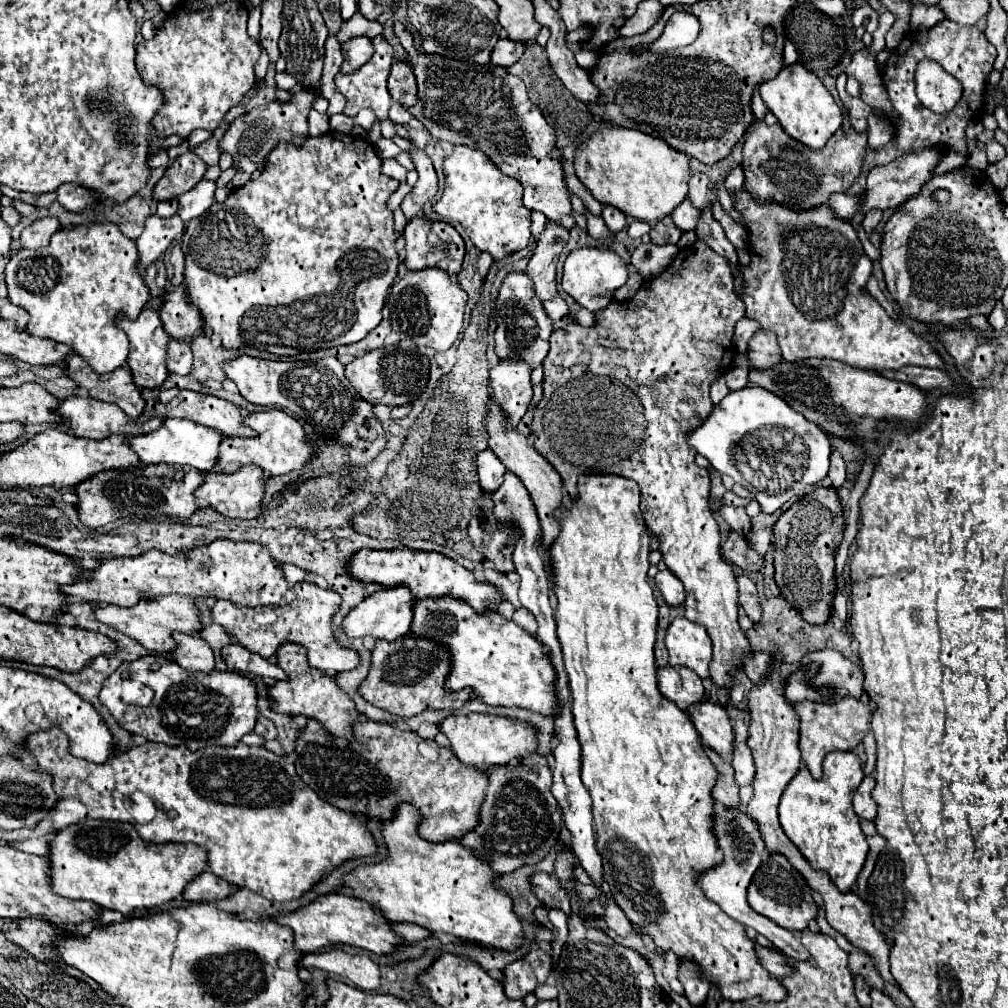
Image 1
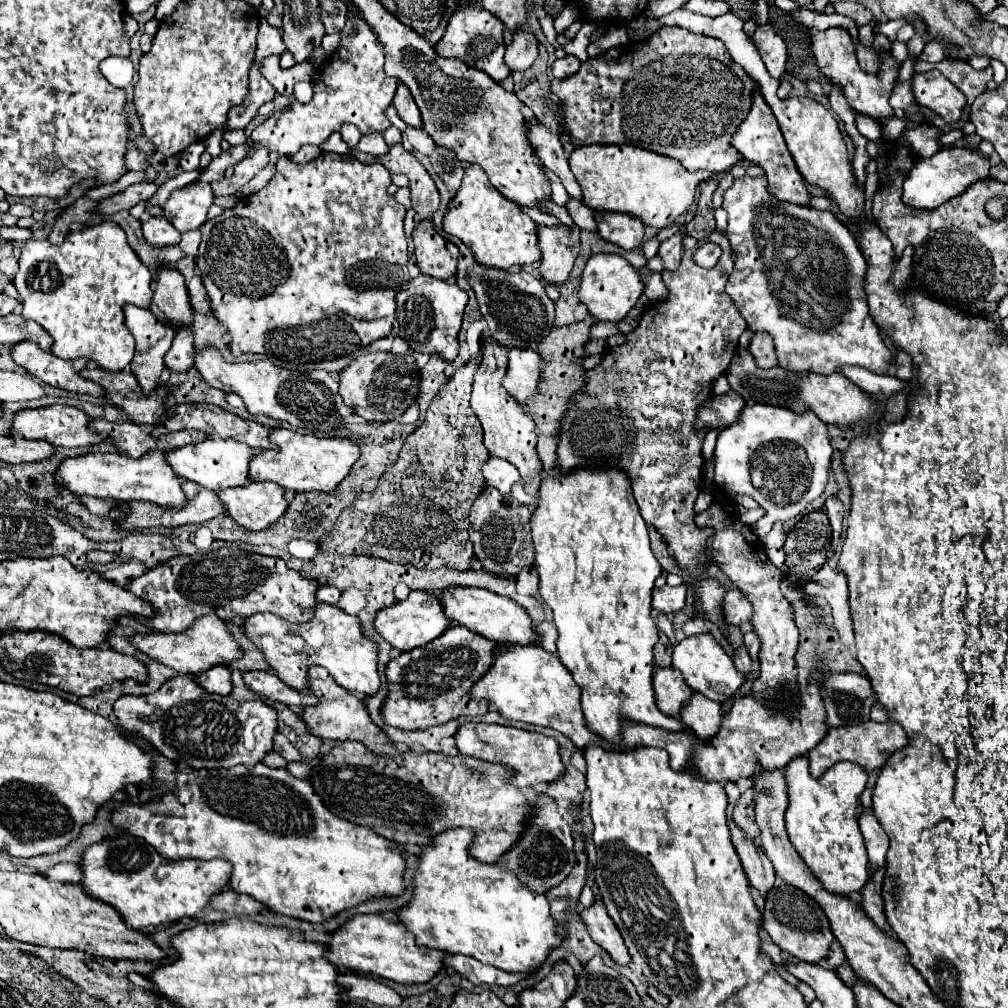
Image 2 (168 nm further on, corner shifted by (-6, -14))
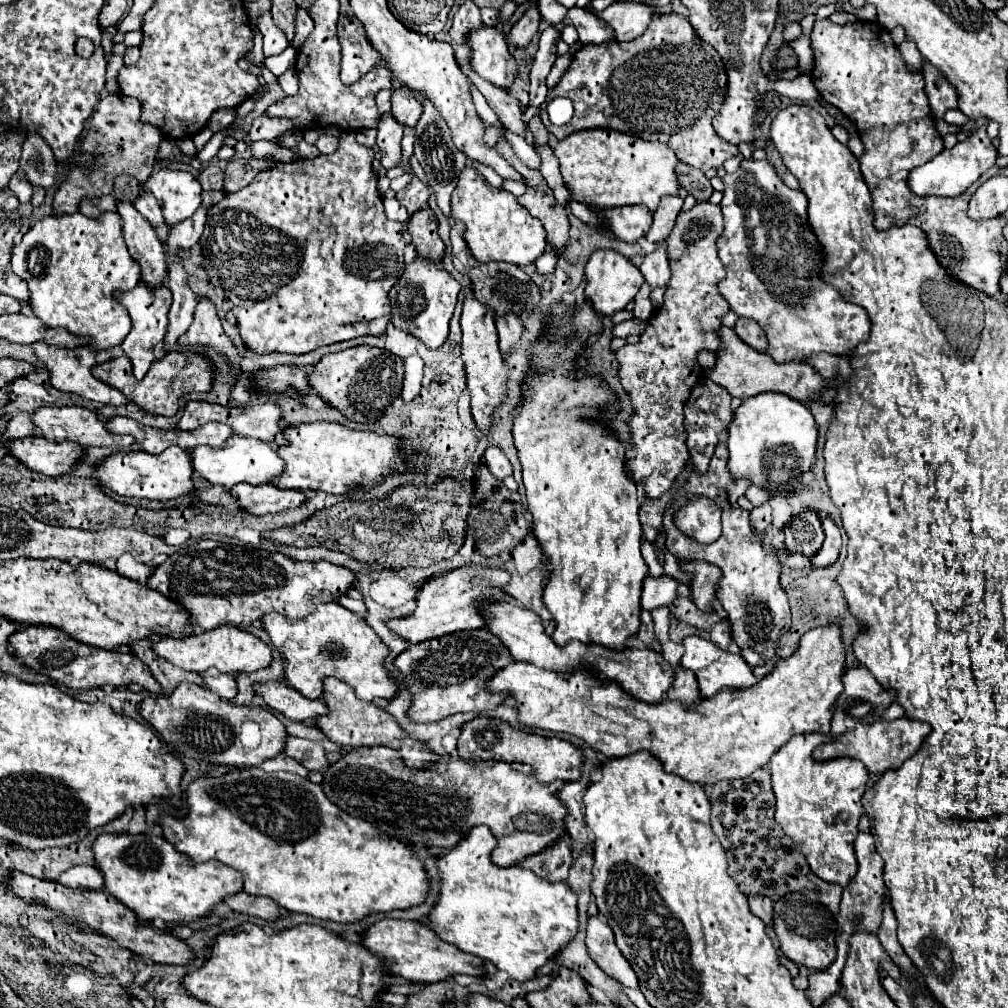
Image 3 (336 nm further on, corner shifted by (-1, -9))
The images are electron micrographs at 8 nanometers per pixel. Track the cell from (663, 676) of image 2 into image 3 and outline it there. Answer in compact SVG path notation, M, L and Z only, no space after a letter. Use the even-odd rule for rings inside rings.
M496 600L496 602L482 602L480 610L486 628L496 634L502 644L510 650L514 660L526 660L538 668L546 670L556 670L556 672L570 672L576 668L588 668L598 674L598 678L606 678L612 682L618 682L628 694L634 698L648 702L648 704L658 704L666 698L666 692L674 684L674 668L670 662L656 650L638 650L638 648L626 648L626 650L608 650L604 646L586 646L582 642L570 642L566 648L558 648L550 636L544 634L544 626L538 614L514 606L512 602L506 600Z

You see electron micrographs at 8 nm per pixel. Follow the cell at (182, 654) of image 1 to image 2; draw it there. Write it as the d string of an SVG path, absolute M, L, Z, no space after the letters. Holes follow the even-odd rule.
M225 665L219 667L211 667L209 671L203 671L199 675L195 675L195 681L201 683L203 689L207 689L209 693L219 693L219 695L229 695L233 691L233 683L231 683L231 671Z

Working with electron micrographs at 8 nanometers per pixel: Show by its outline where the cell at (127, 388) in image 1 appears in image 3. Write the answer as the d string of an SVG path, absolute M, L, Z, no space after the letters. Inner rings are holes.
M192 350L170 352L166 358L156 360L154 368L150 368L146 378L140 380L140 382L134 378L132 364L130 364L130 360L126 356L112 358L112 360L104 362L104 364L94 364L92 374L98 380L118 388L130 402L138 404L140 410L150 412L150 414L160 414L160 416L174 416L178 412L178 398L182 394L193 391L208 392L210 384L212 384L212 372L210 372L210 366L208 366L206 358L192 352Z

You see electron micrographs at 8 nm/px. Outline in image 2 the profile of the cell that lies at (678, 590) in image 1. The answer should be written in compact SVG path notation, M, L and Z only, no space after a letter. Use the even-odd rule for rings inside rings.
M663 585L659 589L653 589L651 605L661 613L677 613L685 607L685 593L687 593L685 585L679 585L679 587Z

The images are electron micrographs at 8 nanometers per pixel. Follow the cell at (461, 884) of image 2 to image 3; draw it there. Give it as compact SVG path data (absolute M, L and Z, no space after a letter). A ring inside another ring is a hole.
M474 826L470 832L446 854L436 858L440 872L440 900L432 906L428 914L428 928L432 928L438 938L458 946L460 950L474 954L478 958L490 960L498 970L510 974L518 982L534 978L536 970L554 956L562 946L566 946L578 930L578 910L576 896L566 886L566 882L550 884L538 878L532 870L522 870L520 866L494 866L490 862L490 852L496 846L494 836L486 826Z

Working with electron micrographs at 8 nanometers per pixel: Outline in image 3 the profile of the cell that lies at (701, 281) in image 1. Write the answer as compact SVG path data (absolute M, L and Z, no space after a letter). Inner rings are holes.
M710 202L696 204L692 210L678 214L676 226L672 234L668 236L668 258L670 258L670 270L672 278L668 282L666 294L664 294L664 304L652 312L652 316L646 322L646 330L640 334L638 344L626 344L616 352L616 360L620 362L620 380L622 386L628 390L634 414L628 420L630 426L630 436L632 436L633 449L636 456L632 460L626 460L626 474L632 478L636 484L642 486L646 498L656 500L662 494L666 494L676 476L684 472L686 462L688 462L688 448L684 444L686 432L684 432L684 402L688 400L694 384L702 380L704 370L698 364L698 352L700 350L710 350L712 354L718 352L722 346L722 338L718 336L718 330L722 328L722 318L730 310L726 306L726 300L718 292L718 282L724 278L724 266L716 250L716 238L722 234L724 222L722 222L722 212L720 206L712 206Z

